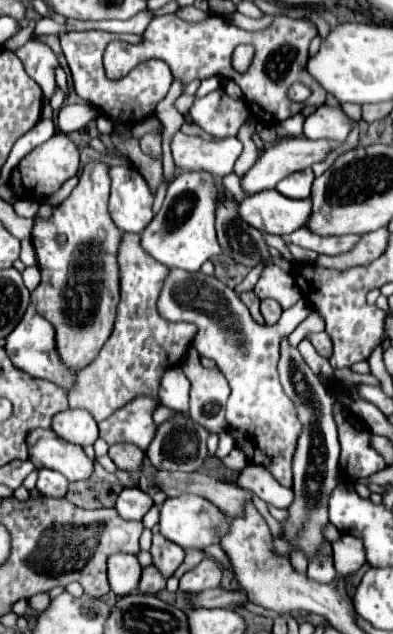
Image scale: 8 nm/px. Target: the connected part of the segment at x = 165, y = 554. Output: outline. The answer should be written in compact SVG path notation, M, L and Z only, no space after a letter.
M155 533L153 545L151 545L151 555L153 555L153 563L157 565L157 569L165 577L171 577L175 573L175 569L183 563L185 551L177 543L165 539L161 533Z

